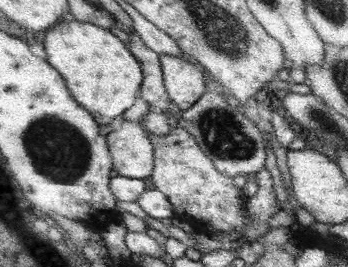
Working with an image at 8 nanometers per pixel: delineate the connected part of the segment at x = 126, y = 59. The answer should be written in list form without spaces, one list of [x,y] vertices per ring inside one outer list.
[[[66,18],[46,33],[43,44],[49,64],[66,80],[73,98],[76,98],[77,102],[81,103],[81,106],[84,106],[101,126],[111,124],[115,118],[125,114],[135,104],[144,81],[144,70],[141,63],[129,51],[127,44],[119,40],[109,29],[90,22]]]

